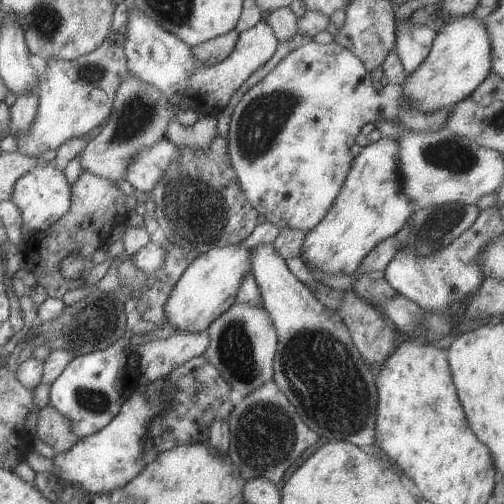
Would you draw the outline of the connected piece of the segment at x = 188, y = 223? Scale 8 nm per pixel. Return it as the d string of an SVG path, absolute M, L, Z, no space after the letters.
M215 135L205 148L176 148L179 156L171 160L149 193L154 202L154 218L165 240L186 253L195 250L199 255L213 247L241 242L257 225L258 212L241 190L230 163L226 138Z

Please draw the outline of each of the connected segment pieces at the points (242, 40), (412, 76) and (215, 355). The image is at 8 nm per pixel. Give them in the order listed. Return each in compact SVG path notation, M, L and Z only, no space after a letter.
M134 5L127 12L123 52L128 72L160 90L172 107L191 108L198 115L203 113L216 117L227 104L231 94L253 71L263 66L277 48L277 37L261 18L251 28L238 34L236 43L232 46L233 50L225 60L204 67L194 62L189 52L190 46L179 40L178 36L167 32Z
M472 14L441 23L435 32L427 56L407 75L401 86L404 102L422 113L453 107L456 102L469 97L491 68L491 47L485 25L475 20Z
M239 301L224 310L209 326L205 360L230 386L235 397L244 397L267 379L272 378L272 360L276 351L277 335L269 313L261 305Z

